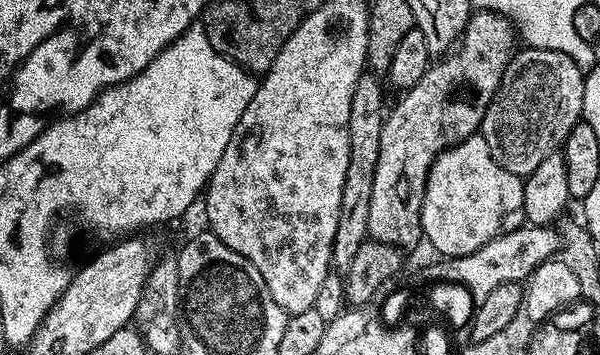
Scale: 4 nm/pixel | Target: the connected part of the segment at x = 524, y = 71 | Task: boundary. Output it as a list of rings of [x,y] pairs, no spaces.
[[[535,47],[522,49],[506,66],[502,84],[482,118],[480,134],[484,141],[488,141],[488,149],[497,163],[504,165],[508,173],[525,177],[536,169],[536,165],[540,165],[540,161],[544,161],[544,157],[548,157],[548,153],[561,148],[570,130],[582,119],[583,105],[584,73],[576,61],[572,61],[572,57]]]

